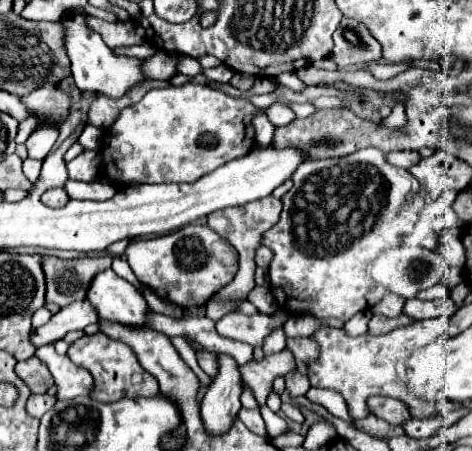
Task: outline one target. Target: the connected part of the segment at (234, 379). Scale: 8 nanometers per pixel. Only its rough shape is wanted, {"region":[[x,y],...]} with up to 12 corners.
{"region":[[220,355],[200,407],[210,435],[224,435],[240,411],[240,373]]}

